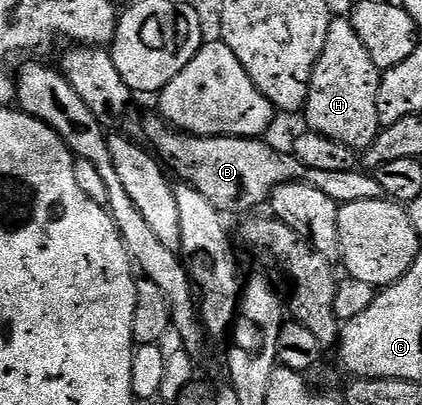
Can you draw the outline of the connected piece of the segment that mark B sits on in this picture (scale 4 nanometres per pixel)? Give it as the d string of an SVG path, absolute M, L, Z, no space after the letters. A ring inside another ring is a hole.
M154 116L154 118L146 120L145 134L149 137L150 143L148 142L148 145L151 147L152 153L156 155L166 171L172 172L174 175L177 173L181 177L178 179L182 183L188 184L191 188L201 192L203 196L207 196L207 200L211 200L211 204L215 204L217 209L222 212L228 212L228 210L256 211L253 210L256 206L264 207L268 203L275 188L279 188L288 182L311 184L311 188L319 188L319 192L331 196L331 200L335 200L338 204L351 204L355 200L375 200L385 197L383 188L379 188L376 177L364 169L354 168L347 172L330 172L320 168L307 168L307 164L300 162L291 152L280 154L275 147L268 146L265 140L261 138L227 138L224 136L198 138L195 134L187 134L170 126L160 116Z

